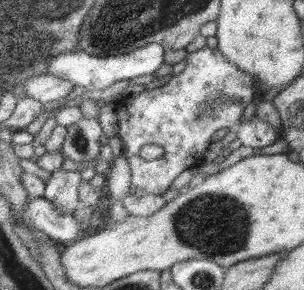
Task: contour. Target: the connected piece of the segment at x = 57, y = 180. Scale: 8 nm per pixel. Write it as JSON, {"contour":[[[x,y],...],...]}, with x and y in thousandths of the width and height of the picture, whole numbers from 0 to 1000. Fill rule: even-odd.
{"contour":[[[201,576],[164,597],[155,617],[148,683],[174,697],[181,717],[201,731],[234,731],[263,710],[257,697],[253,645],[266,621],[263,597],[250,586],[214,590]]]}

